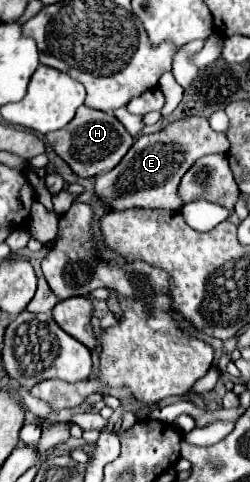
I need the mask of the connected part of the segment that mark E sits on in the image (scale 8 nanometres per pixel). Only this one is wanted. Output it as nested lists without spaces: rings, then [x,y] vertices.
[[[192,116],[172,122],[156,134],[142,134],[116,170],[96,176],[94,194],[114,212],[128,208],[168,208],[178,212],[184,206],[184,200],[178,196],[178,184],[194,160],[204,154],[227,153],[229,147],[226,136],[214,132],[206,118]]]

